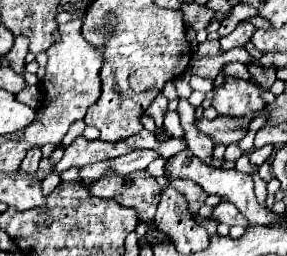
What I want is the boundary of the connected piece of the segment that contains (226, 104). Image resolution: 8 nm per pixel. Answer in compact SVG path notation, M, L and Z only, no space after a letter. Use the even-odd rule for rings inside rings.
M224 77L224 83L214 93L212 107L220 115L244 117L248 113L260 111L264 107L264 101L260 97L258 85L254 85L252 81L242 81L236 77Z

